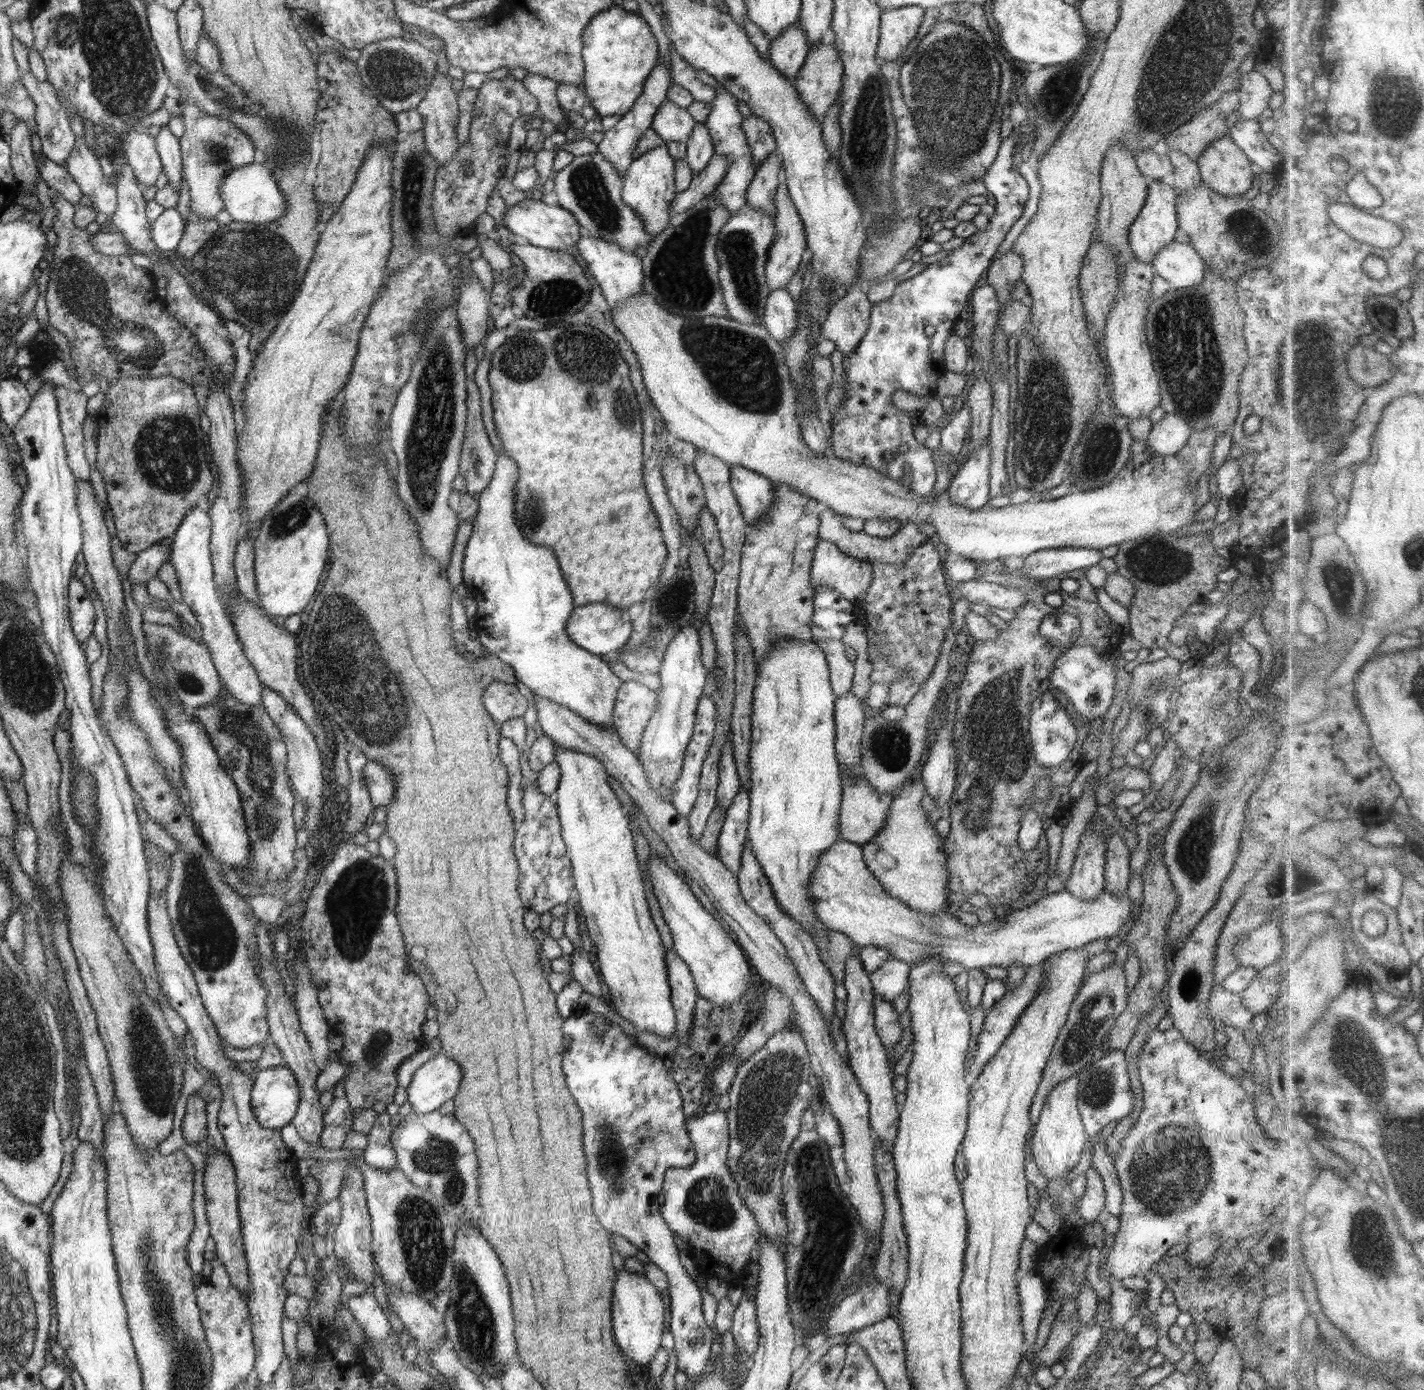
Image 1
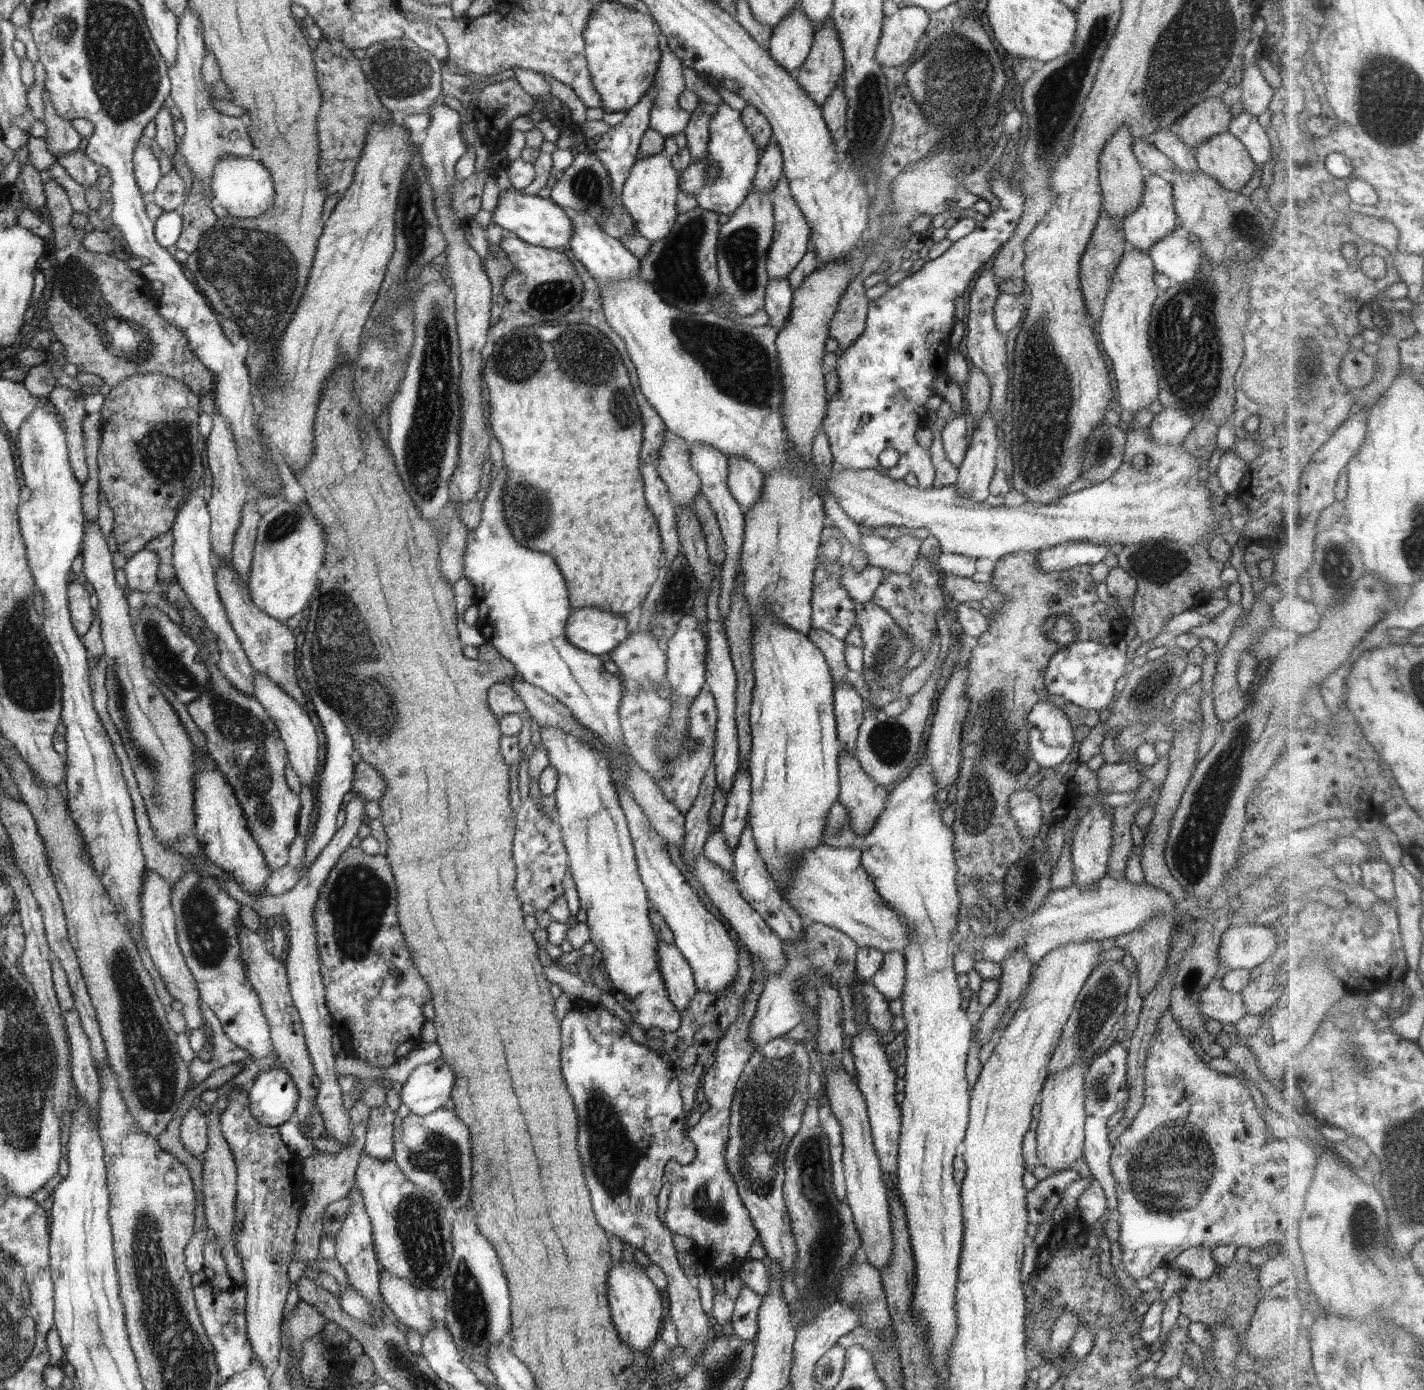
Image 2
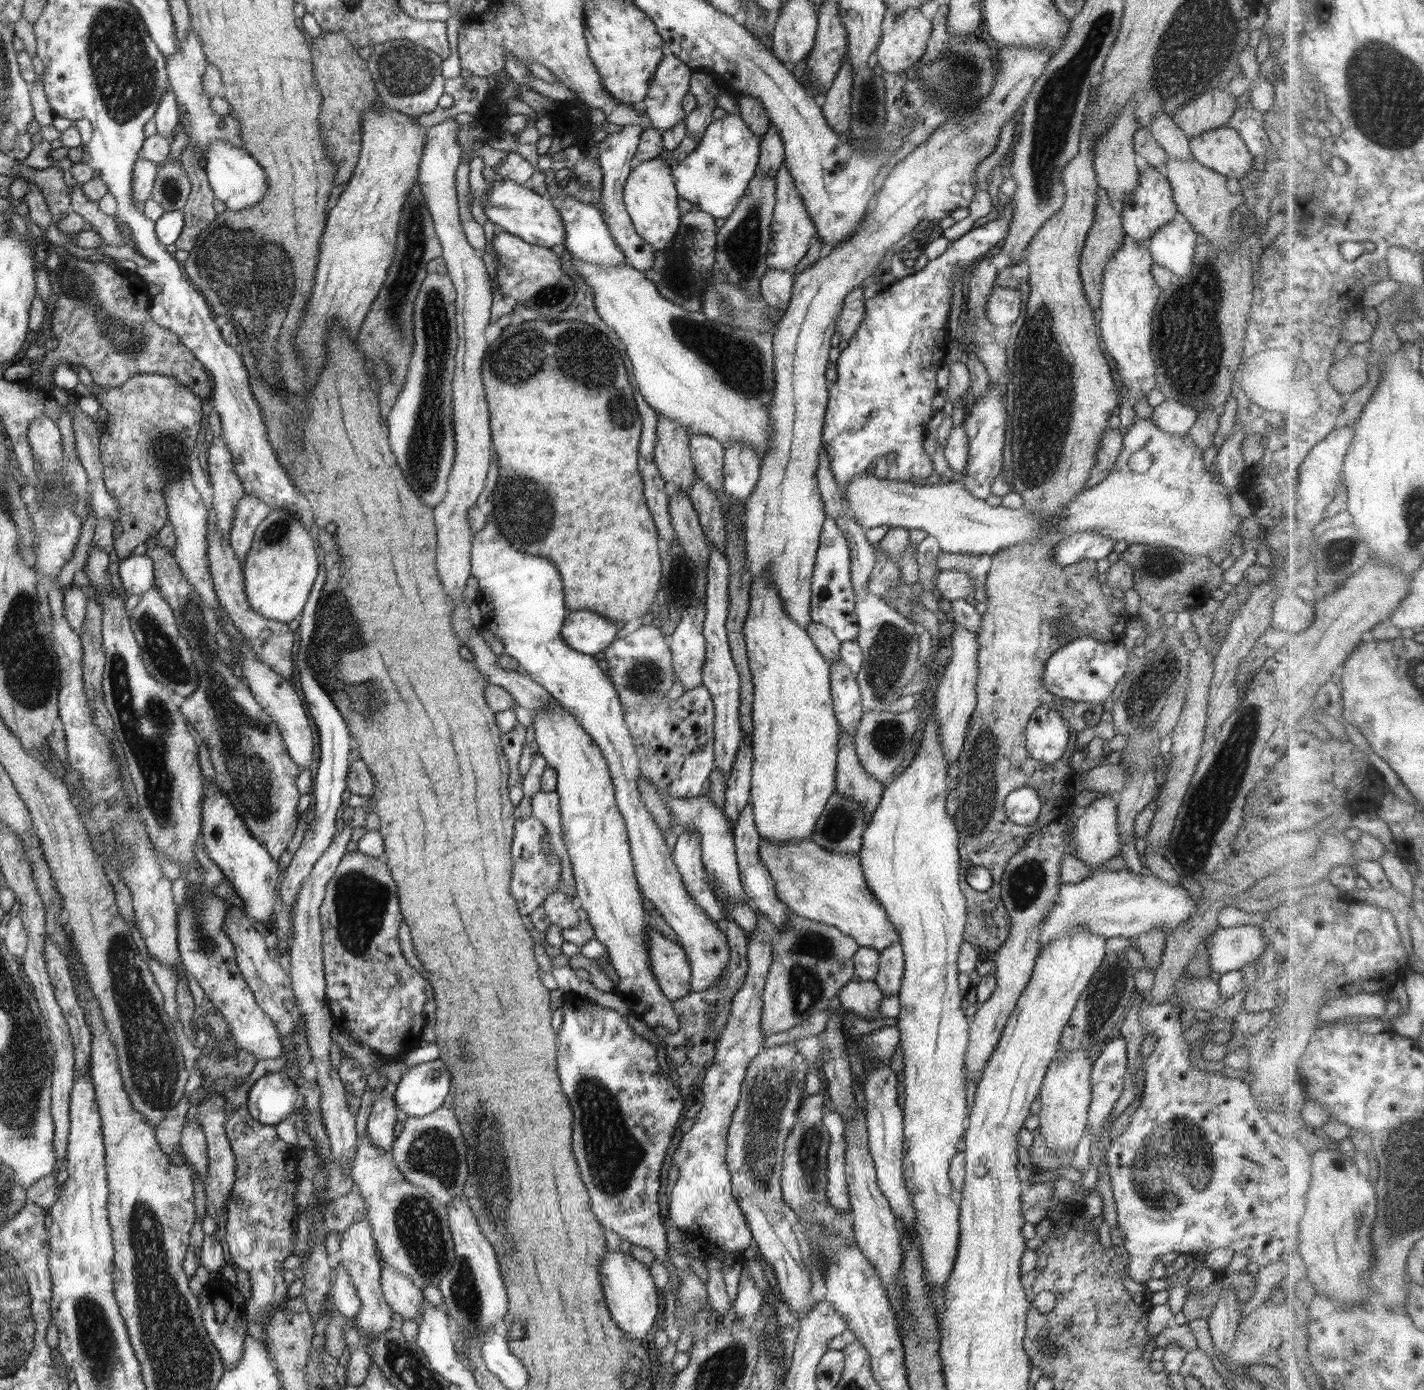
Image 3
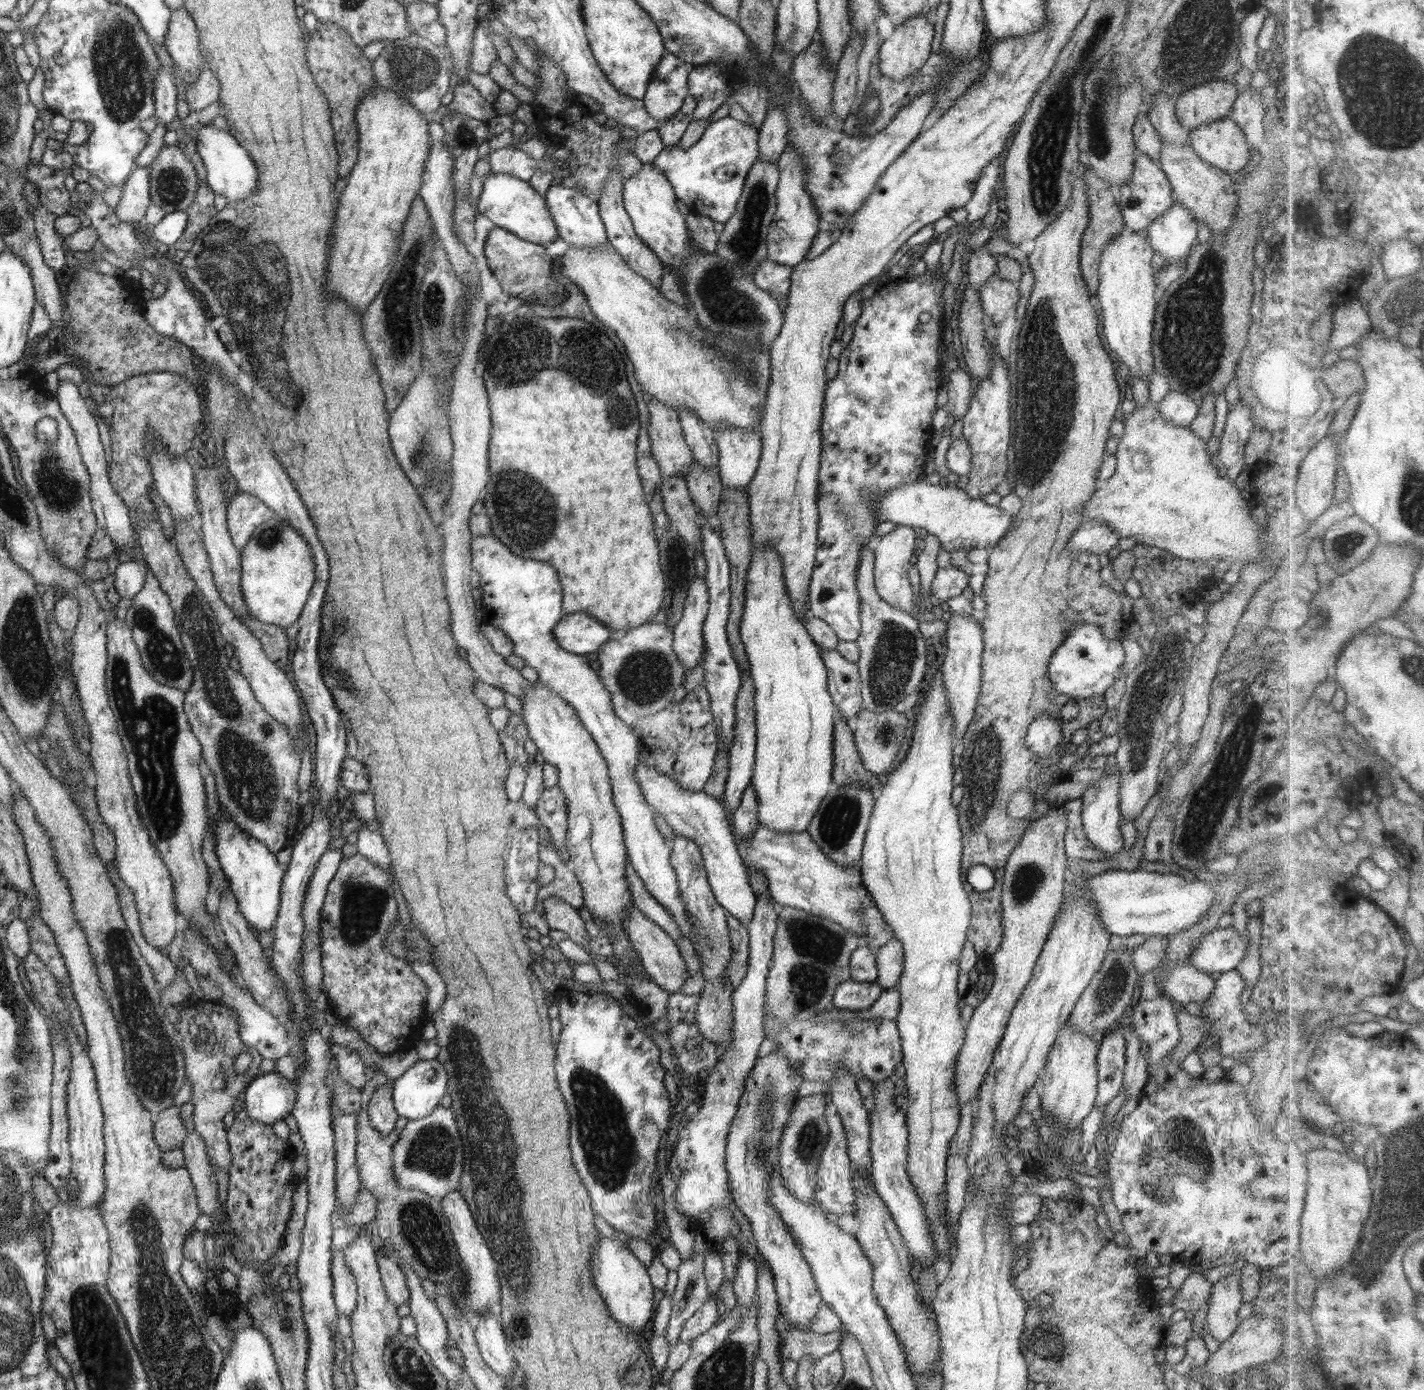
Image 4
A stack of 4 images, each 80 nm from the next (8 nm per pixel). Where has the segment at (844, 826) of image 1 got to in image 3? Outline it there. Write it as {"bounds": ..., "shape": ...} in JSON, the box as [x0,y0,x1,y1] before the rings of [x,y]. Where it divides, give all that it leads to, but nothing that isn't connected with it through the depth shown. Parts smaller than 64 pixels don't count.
{"bounds":[836,731,884,824],"shape":[[[840,731],[838,735],[838,752],[836,774],[836,792],[843,797],[858,801],[864,811],[865,824],[870,822],[871,814],[880,802],[884,785],[878,783],[866,772],[858,758],[853,736]]]}

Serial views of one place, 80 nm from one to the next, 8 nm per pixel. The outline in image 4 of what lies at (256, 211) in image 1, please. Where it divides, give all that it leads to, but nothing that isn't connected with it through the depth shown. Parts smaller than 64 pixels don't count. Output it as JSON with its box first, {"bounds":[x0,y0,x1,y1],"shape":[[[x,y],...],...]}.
{"bounds":[193,125,260,201],"shape":[[[204,125],[193,133],[195,145],[206,167],[209,187],[228,201],[245,199],[256,191],[260,169],[237,137],[228,131]]]}

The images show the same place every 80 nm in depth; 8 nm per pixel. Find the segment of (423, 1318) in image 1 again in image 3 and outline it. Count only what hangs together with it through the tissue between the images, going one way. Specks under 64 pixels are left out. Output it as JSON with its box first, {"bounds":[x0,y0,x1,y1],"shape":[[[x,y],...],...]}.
{"bounds":[381,1264,424,1322],"shape":[[[388,1264],[382,1268],[381,1281],[387,1303],[392,1305],[403,1319],[417,1322],[421,1315],[421,1302],[424,1300],[422,1289]]]}

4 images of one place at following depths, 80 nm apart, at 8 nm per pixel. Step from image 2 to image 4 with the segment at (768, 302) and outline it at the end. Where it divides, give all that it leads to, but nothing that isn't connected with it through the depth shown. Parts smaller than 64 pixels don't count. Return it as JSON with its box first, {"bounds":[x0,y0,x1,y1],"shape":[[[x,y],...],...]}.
{"bounds":[753,257,793,302],"shape":[[[766,257],[754,270],[753,281],[762,290],[771,292],[779,302],[789,294],[793,271],[792,268],[775,263]]]}

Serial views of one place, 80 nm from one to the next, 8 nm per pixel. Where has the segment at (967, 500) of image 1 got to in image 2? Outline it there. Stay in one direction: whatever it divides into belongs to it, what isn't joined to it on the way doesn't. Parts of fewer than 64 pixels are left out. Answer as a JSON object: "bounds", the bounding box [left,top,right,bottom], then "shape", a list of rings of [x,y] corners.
{"bounds":[954,410,1000,503],"shape":[[[990,410],[975,424],[972,441],[959,466],[959,475],[954,484],[962,496],[978,503],[986,502],[992,477],[997,470],[996,452],[1000,440],[995,422],[997,420]]]}

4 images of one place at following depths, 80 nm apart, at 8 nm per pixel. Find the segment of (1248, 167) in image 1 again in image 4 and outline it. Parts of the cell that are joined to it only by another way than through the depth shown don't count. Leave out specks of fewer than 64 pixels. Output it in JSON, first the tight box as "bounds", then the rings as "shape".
{"bounds":[1188,116,1250,174],"shape":[[[1229,116],[1197,126],[1190,131],[1188,143],[1201,160],[1226,174],[1240,172],[1250,160],[1244,131]]]}

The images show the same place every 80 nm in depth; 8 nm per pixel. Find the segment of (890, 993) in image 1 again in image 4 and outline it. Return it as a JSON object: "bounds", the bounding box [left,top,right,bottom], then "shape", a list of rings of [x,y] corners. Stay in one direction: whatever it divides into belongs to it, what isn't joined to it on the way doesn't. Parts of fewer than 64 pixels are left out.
{"bounds":[874,936,903,990],"shape":[[[894,936],[874,950],[877,962],[877,984],[884,990],[898,986],[903,971],[903,944]]]}

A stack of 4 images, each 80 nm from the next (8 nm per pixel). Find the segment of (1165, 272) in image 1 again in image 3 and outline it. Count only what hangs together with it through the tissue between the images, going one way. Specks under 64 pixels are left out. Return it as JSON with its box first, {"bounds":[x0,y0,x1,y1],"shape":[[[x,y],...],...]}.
{"bounds":[1145,211,1197,277],"shape":[[[1178,211],[1173,219],[1166,221],[1166,224],[1163,224],[1149,240],[1146,240],[1145,247],[1151,252],[1154,263],[1161,264],[1176,277],[1186,276],[1194,260],[1197,235],[1190,221]]]}

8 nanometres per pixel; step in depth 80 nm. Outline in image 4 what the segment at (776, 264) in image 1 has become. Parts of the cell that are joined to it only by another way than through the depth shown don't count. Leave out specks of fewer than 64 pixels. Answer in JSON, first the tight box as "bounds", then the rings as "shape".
{"bounds":[767,145,820,270],"shape":[[[787,145],[776,164],[779,172],[779,183],[775,190],[777,209],[769,226],[767,236],[767,257],[775,263],[786,265],[794,270],[797,264],[806,259],[813,238],[817,235],[820,218],[805,187],[804,162],[800,154],[794,152],[792,145]]]}

